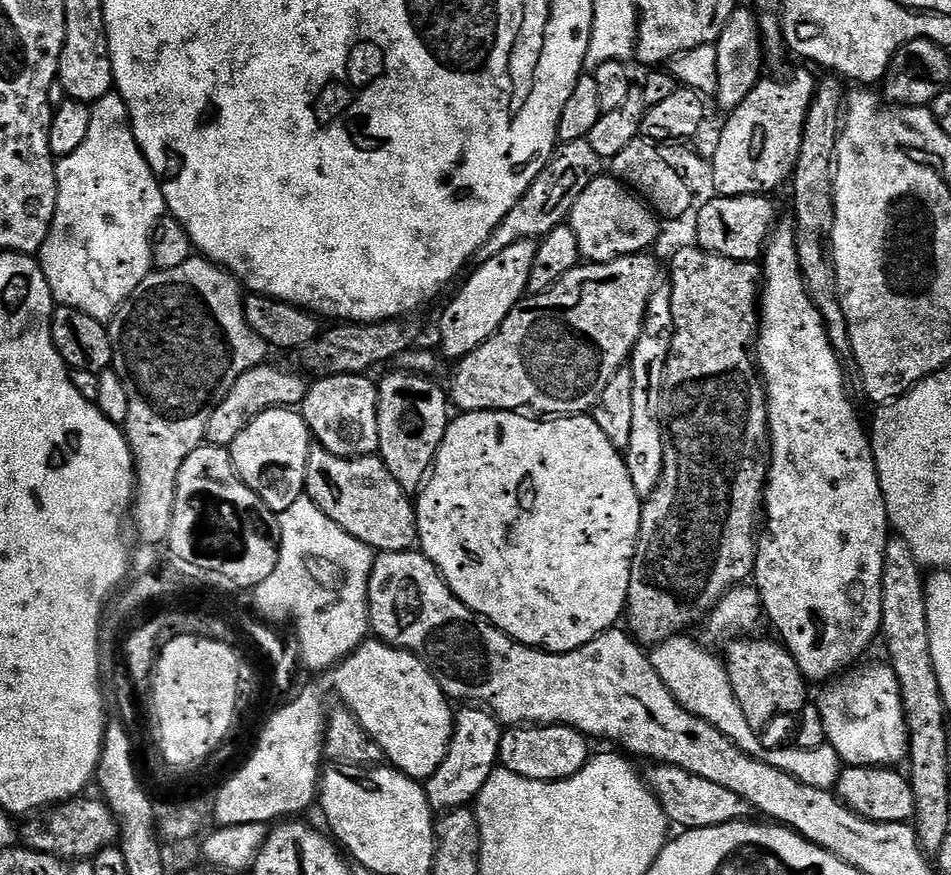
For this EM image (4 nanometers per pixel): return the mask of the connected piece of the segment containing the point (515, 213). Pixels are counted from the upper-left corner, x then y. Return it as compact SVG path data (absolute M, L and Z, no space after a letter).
M588 140L560 144L552 159L538 174L538 178L530 182L526 194L522 194L522 198L514 202L514 210L510 210L510 214L506 214L506 218L498 222L490 238L486 238L484 245L476 252L475 263L481 265L490 262L490 258L502 254L502 250L514 246L516 242L539 241L548 236L550 230L567 221L568 215L572 213L574 202L578 202L579 196L582 195L582 190L586 190L586 186L590 186L590 182L594 182L601 172L602 162L598 154L594 154L594 149L590 147Z

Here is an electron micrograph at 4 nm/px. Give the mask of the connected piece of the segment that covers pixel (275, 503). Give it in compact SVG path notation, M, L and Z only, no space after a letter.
M271 408L258 414L258 418L254 418L254 422L250 422L250 426L246 426L238 438L234 438L230 446L232 465L244 485L258 494L265 509L269 513L279 514L290 510L290 506L305 495L306 462L313 446L314 441L299 411Z

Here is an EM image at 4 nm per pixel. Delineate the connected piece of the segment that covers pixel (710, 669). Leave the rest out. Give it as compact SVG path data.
M684 634L672 636L668 640L663 640L660 644L655 645L650 652L654 670L658 670L658 678L662 678L664 685L672 692L673 698L687 712L693 712L698 718L713 724L719 732L726 734L726 738L730 738L746 754L750 754L778 770L782 770L786 774L790 774L795 780L802 781L806 786L827 788L829 790L835 789L842 771L842 761L831 745L826 742L814 750L806 750L795 746L789 746L789 748L764 748L763 742L756 737L759 736L757 729L752 728L750 722L746 722L746 714L742 714L742 706L738 706L738 698L734 698L734 690L730 686L730 678L728 677L725 661L721 657L719 660L714 653L707 652L706 649L695 644L694 641L687 640L686 637L687 635Z

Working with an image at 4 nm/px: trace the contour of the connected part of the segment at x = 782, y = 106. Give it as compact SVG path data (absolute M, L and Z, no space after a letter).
M807 67L796 68L789 76L784 76L781 80L763 80L757 79L750 94L746 94L746 98L742 98L742 102L733 110L727 113L726 119L728 121L724 124L724 129L720 132L720 137L716 140L716 149L712 152L712 188L716 196L759 196L761 194L772 194L775 188L780 188L789 183L792 172L796 168L798 162L798 150L802 146L802 134L804 133L804 123L806 122L806 114L809 106L812 105L812 99L816 93L816 85L818 83L817 77L812 77L807 72Z

